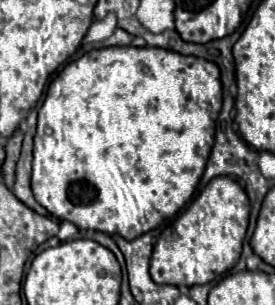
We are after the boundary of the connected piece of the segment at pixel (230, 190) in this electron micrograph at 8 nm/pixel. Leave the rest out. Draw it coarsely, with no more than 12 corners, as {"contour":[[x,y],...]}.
{"contour":[[212,179],[160,233],[160,285],[204,285],[240,259],[250,201]]}

